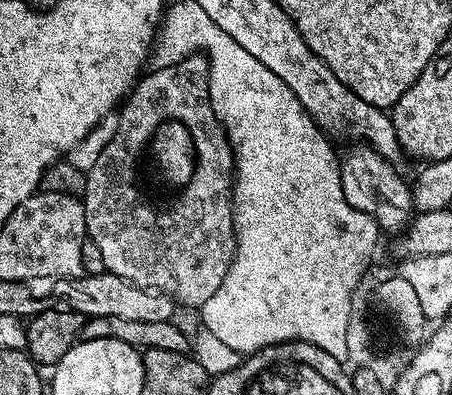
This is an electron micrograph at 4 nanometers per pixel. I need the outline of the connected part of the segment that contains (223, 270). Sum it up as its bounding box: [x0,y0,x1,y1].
[81,52,235,307]

